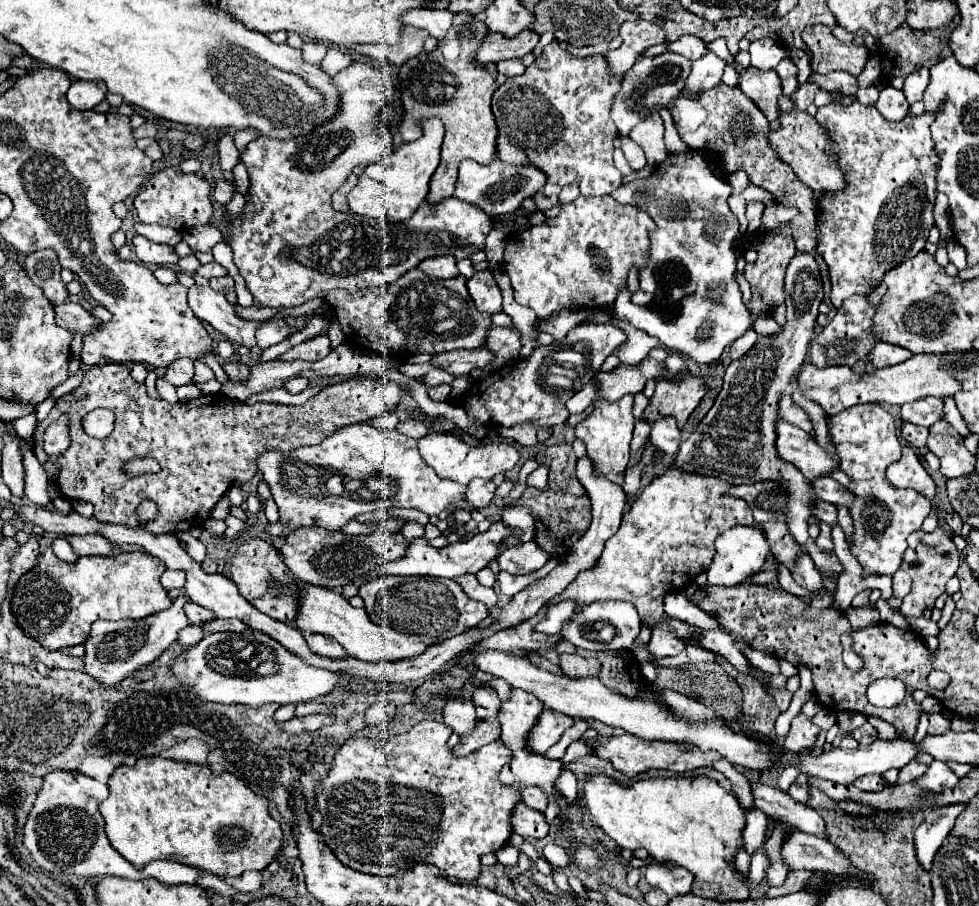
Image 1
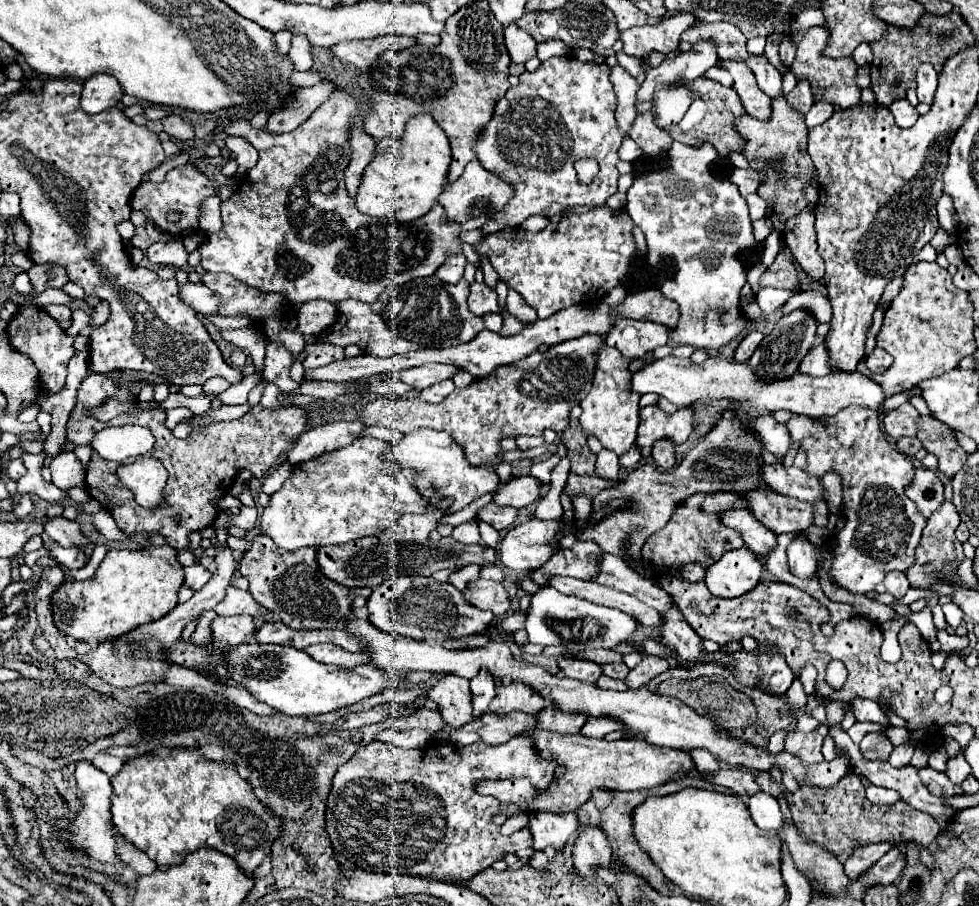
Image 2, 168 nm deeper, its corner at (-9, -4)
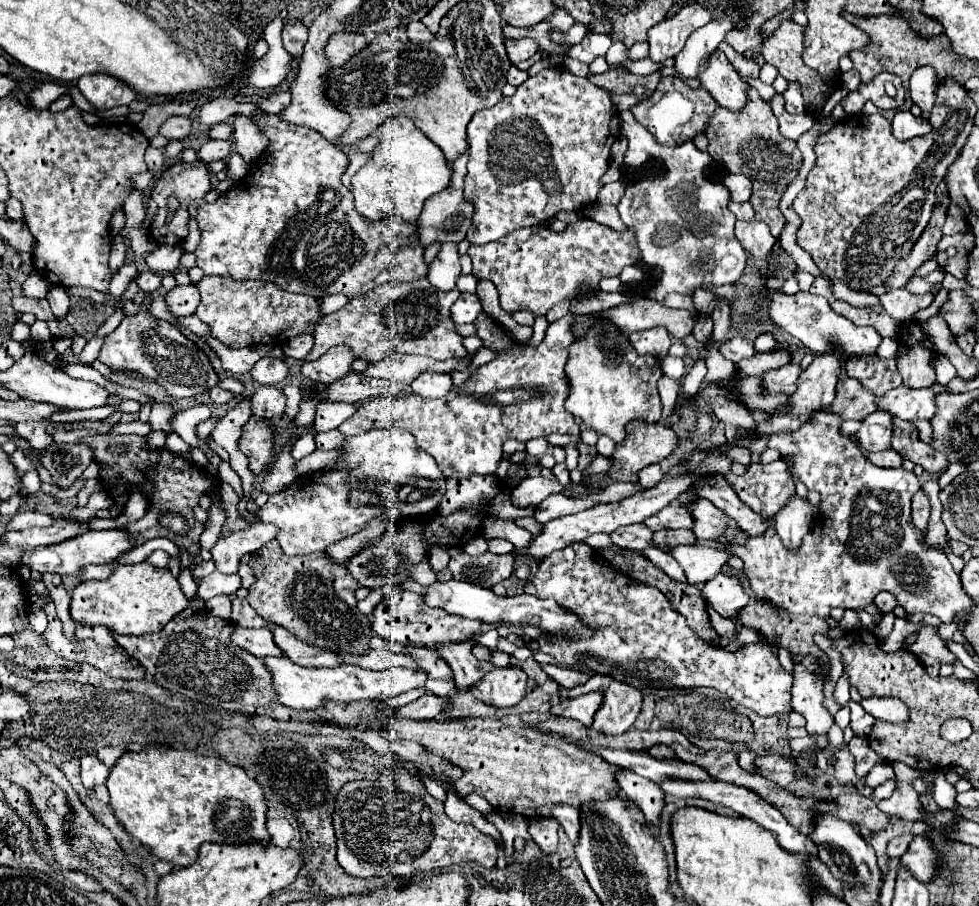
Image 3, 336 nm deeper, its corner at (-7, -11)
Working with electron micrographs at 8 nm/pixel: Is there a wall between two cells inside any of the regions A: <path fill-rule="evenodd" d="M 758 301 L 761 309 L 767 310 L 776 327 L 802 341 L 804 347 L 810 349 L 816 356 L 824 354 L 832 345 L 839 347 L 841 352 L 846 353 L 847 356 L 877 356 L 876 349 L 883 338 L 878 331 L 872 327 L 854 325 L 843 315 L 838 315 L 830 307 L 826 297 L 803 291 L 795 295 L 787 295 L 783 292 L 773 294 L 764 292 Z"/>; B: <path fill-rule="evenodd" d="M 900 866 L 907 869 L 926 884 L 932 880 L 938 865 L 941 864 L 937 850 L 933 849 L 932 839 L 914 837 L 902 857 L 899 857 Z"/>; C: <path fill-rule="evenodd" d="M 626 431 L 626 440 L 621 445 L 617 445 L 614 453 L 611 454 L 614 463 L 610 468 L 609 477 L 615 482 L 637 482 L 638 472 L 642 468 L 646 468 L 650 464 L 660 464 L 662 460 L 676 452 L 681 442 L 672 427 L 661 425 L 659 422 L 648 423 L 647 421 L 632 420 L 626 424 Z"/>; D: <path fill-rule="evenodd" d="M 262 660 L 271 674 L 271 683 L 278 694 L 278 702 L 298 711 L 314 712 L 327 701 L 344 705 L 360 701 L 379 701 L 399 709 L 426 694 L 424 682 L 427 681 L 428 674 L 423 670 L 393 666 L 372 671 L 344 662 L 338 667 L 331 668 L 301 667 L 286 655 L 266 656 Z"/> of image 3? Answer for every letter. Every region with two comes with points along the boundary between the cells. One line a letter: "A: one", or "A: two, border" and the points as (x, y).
A: one
B: one
C: one
D: two, border (423, 686), (417, 686), (395, 696), (390, 696), (382, 702)

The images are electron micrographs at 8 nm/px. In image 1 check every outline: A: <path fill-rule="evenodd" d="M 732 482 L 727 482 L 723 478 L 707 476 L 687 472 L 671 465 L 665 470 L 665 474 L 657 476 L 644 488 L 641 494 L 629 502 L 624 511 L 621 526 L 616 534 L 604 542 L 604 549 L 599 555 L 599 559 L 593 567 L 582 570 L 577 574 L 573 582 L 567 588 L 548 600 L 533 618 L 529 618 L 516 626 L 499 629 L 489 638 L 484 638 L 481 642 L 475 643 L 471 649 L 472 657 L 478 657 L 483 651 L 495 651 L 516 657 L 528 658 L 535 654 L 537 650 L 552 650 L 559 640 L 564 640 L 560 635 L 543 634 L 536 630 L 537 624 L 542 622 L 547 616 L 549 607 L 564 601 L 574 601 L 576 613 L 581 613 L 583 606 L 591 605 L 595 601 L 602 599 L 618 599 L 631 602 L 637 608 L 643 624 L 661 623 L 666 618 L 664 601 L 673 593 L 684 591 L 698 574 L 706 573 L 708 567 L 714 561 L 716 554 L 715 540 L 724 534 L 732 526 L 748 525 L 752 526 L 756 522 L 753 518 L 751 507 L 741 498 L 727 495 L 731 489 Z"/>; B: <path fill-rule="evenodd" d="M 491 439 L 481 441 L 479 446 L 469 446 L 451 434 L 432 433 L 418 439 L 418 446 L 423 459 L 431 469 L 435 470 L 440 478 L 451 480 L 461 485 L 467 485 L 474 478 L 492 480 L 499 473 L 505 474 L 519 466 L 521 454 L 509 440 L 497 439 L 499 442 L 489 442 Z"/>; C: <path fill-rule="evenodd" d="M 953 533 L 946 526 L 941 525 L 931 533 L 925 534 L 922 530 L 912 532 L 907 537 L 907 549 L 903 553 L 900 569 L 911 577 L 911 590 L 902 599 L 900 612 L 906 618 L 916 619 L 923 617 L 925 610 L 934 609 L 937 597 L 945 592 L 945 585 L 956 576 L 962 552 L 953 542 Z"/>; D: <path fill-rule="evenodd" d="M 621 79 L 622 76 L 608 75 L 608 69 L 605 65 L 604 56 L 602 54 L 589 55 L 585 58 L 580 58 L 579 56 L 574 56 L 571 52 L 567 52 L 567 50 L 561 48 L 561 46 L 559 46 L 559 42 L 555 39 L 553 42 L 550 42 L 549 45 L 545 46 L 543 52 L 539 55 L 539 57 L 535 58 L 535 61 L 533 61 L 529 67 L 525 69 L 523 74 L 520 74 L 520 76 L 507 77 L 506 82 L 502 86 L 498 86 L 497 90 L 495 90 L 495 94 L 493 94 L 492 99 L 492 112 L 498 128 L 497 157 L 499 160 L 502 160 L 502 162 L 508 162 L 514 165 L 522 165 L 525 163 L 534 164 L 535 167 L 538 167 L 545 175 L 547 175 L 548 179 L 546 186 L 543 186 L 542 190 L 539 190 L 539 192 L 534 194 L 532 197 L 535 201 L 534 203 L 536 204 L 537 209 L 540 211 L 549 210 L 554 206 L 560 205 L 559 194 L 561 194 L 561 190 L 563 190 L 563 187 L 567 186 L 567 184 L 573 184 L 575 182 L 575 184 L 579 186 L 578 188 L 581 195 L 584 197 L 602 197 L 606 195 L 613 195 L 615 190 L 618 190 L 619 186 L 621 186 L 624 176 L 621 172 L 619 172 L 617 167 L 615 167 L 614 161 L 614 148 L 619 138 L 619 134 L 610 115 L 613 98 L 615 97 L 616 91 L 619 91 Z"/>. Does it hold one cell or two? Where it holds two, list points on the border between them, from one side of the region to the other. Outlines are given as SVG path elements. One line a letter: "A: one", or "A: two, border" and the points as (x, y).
A: one
B: one
C: one
D: one

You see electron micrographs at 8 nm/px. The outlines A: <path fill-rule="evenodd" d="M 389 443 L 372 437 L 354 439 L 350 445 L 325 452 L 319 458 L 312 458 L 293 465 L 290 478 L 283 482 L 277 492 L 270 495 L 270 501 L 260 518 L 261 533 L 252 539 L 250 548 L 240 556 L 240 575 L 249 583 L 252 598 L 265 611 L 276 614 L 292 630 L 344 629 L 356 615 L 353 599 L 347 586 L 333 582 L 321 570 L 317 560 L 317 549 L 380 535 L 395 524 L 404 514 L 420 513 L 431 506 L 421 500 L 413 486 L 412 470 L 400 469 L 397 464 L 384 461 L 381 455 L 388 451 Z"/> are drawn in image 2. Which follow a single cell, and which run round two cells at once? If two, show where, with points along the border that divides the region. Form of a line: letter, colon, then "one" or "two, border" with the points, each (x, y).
A: two, border (261, 533), (266, 534), (280, 547), (286, 549), (294, 550), (305, 546), (317, 548)

